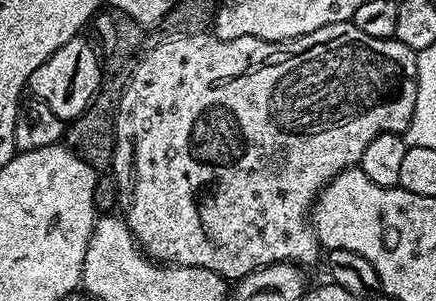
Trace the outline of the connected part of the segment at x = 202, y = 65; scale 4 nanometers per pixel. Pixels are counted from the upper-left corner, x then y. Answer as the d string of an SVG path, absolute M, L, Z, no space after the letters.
M352 22L328 24L319 30L311 30L311 34L303 34L299 38L291 38L290 40L264 40L263 38L255 38L254 36L220 40L220 38L212 34L177 34L169 39L173 40L165 40L162 44L161 41L154 43L152 50L141 57L137 67L133 70L133 75L129 77L129 84L126 86L124 94L121 95L121 101L117 107L117 141L115 142L115 150L113 151L111 175L113 175L114 182L117 183L117 200L121 203L119 212L124 219L125 225L129 227L131 234L137 240L138 244L141 245L146 256L158 262L164 262L169 266L206 268L207 270L217 272L221 276L224 276L225 279L230 282L239 281L247 274L251 274L263 266L284 264L286 262L298 266L306 266L305 264L315 263L317 255L322 255L323 249L321 243L317 241L317 235L311 223L313 202L321 191L325 189L344 168L360 165L361 159L363 158L363 150L367 150L367 146L370 145L373 138L384 132L404 134L407 130L407 126L411 122L411 114L415 110L415 94L417 93L417 53L414 52L411 46L399 42L396 38L392 40L371 38L371 34L363 34L363 30L359 30L359 26L355 26Z

